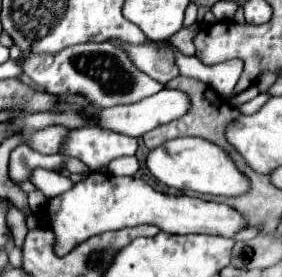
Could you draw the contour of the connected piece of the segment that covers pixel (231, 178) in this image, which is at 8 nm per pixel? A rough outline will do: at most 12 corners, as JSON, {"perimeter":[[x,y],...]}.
{"perimeter":[[176,138],[148,154],[166,186],[242,196],[250,180],[204,138]]}

